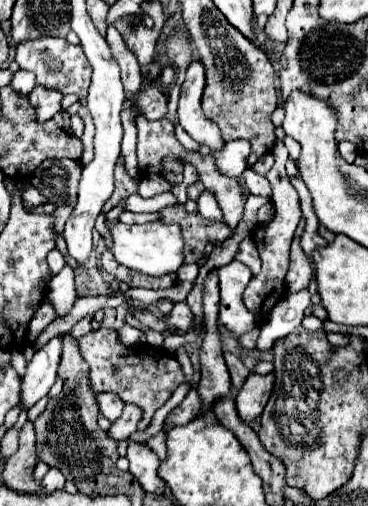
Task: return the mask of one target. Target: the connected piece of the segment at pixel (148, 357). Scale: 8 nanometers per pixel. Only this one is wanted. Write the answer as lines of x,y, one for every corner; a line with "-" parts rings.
107,328
93,330
79,340
79,348
81,348
83,358
91,366
89,378
91,378
95,392
113,392
125,404
135,404
143,410
139,430
145,430
149,426
153,414
171,398
175,388
185,382
181,364
173,356
165,354
159,348
151,348
147,344
125,348
117,340
115,330
107,330

